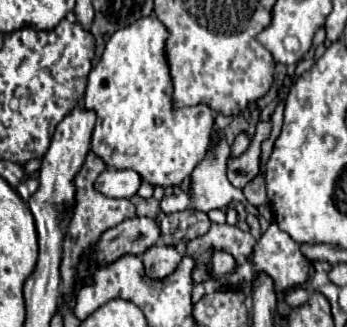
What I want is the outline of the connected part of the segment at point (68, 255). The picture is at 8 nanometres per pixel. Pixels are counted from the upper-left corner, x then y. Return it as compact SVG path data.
M92 151L86 155L86 161L82 165L82 169L78 171L78 175L74 177L74 185L76 185L76 195L74 195L74 207L70 211L70 223L68 223L68 231L64 235L64 247L62 247L62 263L60 263L60 277L62 277L62 293L60 293L60 303L58 309L72 309L74 307L74 283L76 283L76 267L80 263L80 255L84 249L88 249L92 243L96 243L100 239L100 235L112 227L116 227L118 223L122 223L124 219L132 219L136 215L134 205L130 203L130 199L110 199L106 195L102 195L100 191L94 189L94 181L96 177L106 169L106 163L94 155Z

